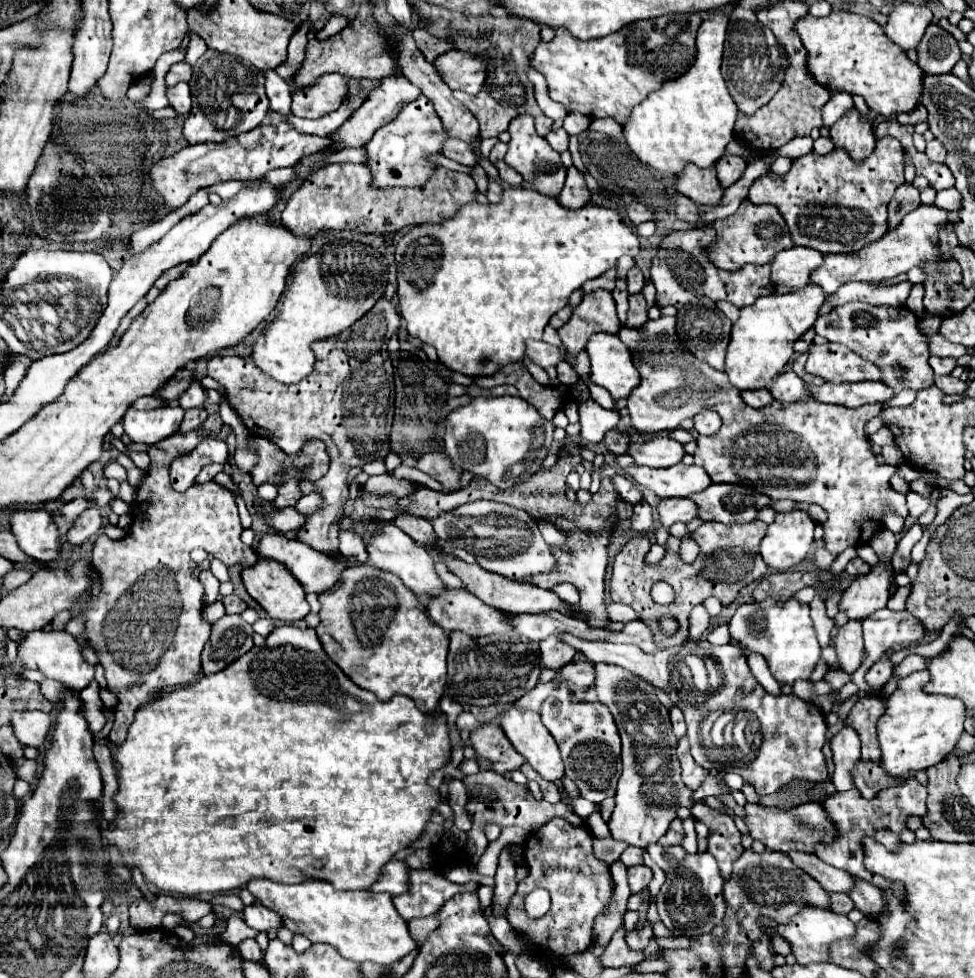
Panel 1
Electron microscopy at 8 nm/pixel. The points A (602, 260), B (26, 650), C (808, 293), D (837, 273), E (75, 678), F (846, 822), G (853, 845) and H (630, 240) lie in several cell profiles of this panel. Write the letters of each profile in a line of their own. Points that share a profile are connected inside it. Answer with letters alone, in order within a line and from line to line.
A H
B E
C
D
F G

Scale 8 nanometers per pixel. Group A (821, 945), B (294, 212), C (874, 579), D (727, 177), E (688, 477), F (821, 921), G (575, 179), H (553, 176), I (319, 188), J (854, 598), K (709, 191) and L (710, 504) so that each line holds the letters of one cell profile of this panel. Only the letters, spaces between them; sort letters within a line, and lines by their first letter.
A F
B I
C J
D
E
G
H
K
L

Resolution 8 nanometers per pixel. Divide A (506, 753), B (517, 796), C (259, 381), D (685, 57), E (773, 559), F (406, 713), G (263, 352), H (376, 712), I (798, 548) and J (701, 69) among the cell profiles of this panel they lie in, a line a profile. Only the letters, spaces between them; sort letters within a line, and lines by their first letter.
A
B
C
D
E I
F H
G
J

